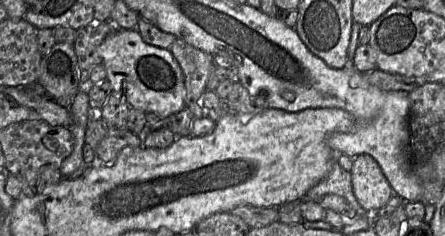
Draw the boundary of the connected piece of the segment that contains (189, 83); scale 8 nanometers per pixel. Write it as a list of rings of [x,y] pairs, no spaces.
[[[176,39],[169,50],[184,76],[186,107],[196,119],[204,118],[200,97],[215,66],[214,56],[180,39]]]

